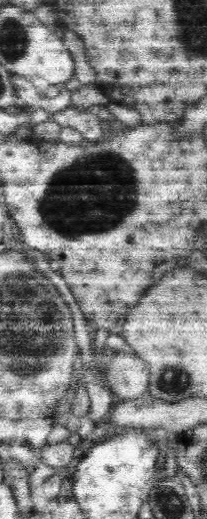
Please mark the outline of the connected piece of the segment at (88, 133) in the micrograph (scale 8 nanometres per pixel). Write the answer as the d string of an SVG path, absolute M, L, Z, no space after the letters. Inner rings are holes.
M67 108L56 112L53 120L64 129L71 127L77 130L84 137L85 143L97 142L108 135L101 129L101 119L92 115L88 109Z

